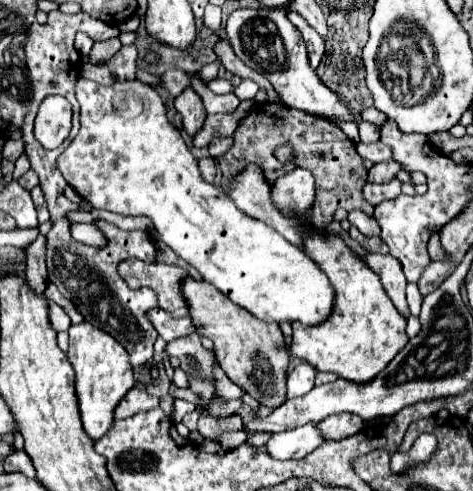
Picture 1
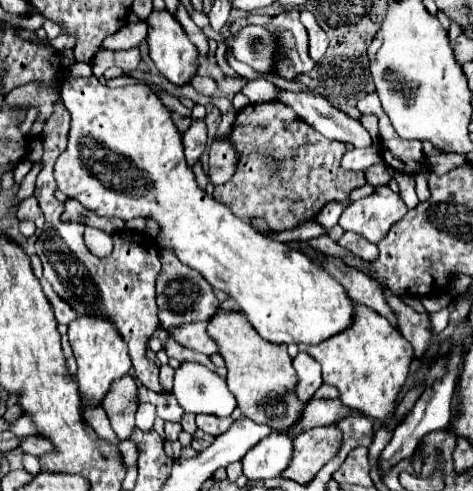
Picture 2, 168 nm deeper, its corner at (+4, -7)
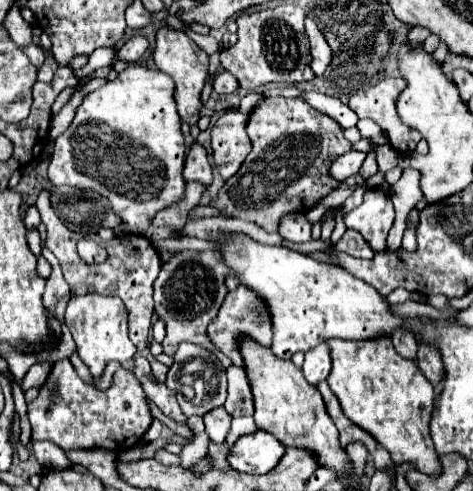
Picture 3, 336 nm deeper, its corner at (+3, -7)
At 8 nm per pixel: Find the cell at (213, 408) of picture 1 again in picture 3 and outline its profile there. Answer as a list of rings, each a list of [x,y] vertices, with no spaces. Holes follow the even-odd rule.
[[[60,359],[52,367],[50,383],[40,389],[40,395],[28,403],[28,419],[32,425],[32,439],[52,441],[64,451],[68,449],[110,449],[124,451],[140,443],[144,431],[154,421],[148,397],[142,385],[128,369],[118,369],[110,389],[98,391],[94,385],[86,385],[74,371],[70,359]],[[58,383],[58,393],[52,397],[48,387]]]

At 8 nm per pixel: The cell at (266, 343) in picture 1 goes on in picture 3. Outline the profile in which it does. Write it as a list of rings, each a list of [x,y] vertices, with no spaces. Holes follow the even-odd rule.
[[[242,335],[242,339],[238,339],[238,351],[244,359],[244,371],[254,395],[254,421],[258,429],[270,431],[282,439],[286,447],[314,451],[320,465],[336,469],[338,473],[346,473],[350,465],[344,449],[338,443],[338,429],[326,413],[320,391],[306,383],[302,369],[296,367],[290,359],[278,359],[270,347],[256,343],[250,339],[250,335]]]

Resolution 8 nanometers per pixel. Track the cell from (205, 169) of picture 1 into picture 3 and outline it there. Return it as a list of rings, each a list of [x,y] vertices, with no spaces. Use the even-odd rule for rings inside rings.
[[[228,111],[218,117],[212,127],[212,151],[218,173],[228,181],[250,153],[250,139],[246,135],[246,119],[240,111]]]

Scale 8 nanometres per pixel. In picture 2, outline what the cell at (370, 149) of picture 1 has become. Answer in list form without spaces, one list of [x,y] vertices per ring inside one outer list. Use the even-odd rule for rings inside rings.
[[[373,145],[367,149],[351,149],[343,155],[341,167],[347,171],[363,171],[381,161],[381,147]]]

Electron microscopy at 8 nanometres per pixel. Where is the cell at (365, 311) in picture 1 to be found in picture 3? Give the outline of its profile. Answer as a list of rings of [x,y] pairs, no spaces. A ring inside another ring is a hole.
[[[386,335],[362,341],[330,339],[326,343],[332,357],[328,385],[338,397],[344,415],[386,447],[394,463],[414,463],[418,471],[438,475],[440,461],[434,445],[430,443],[428,429],[434,387],[416,363],[398,355]]]

